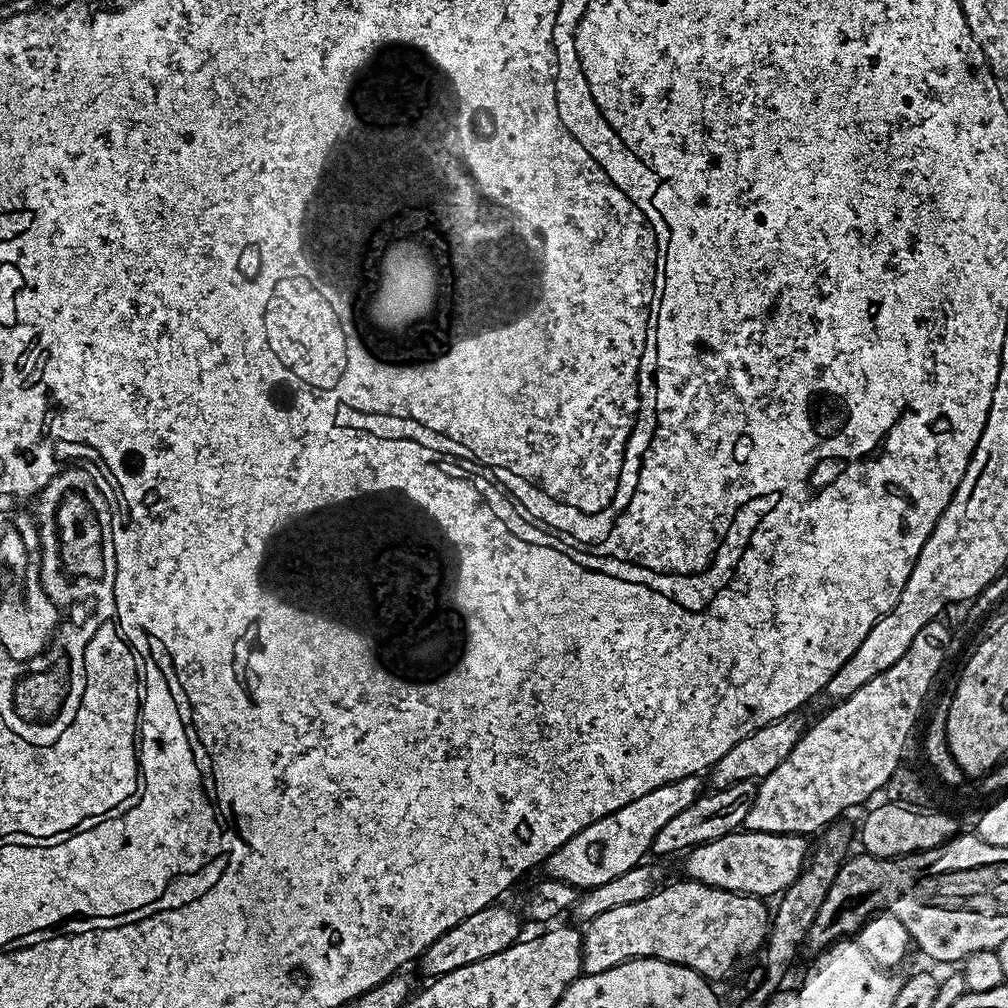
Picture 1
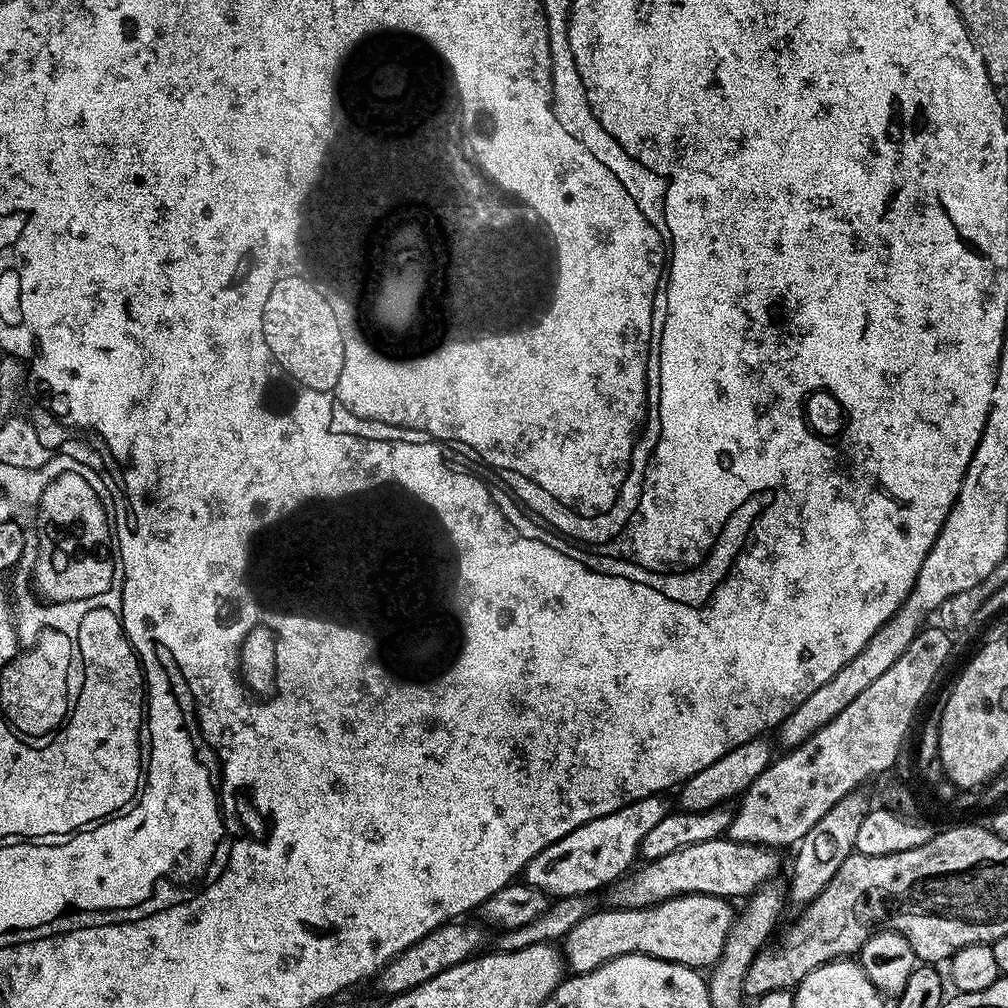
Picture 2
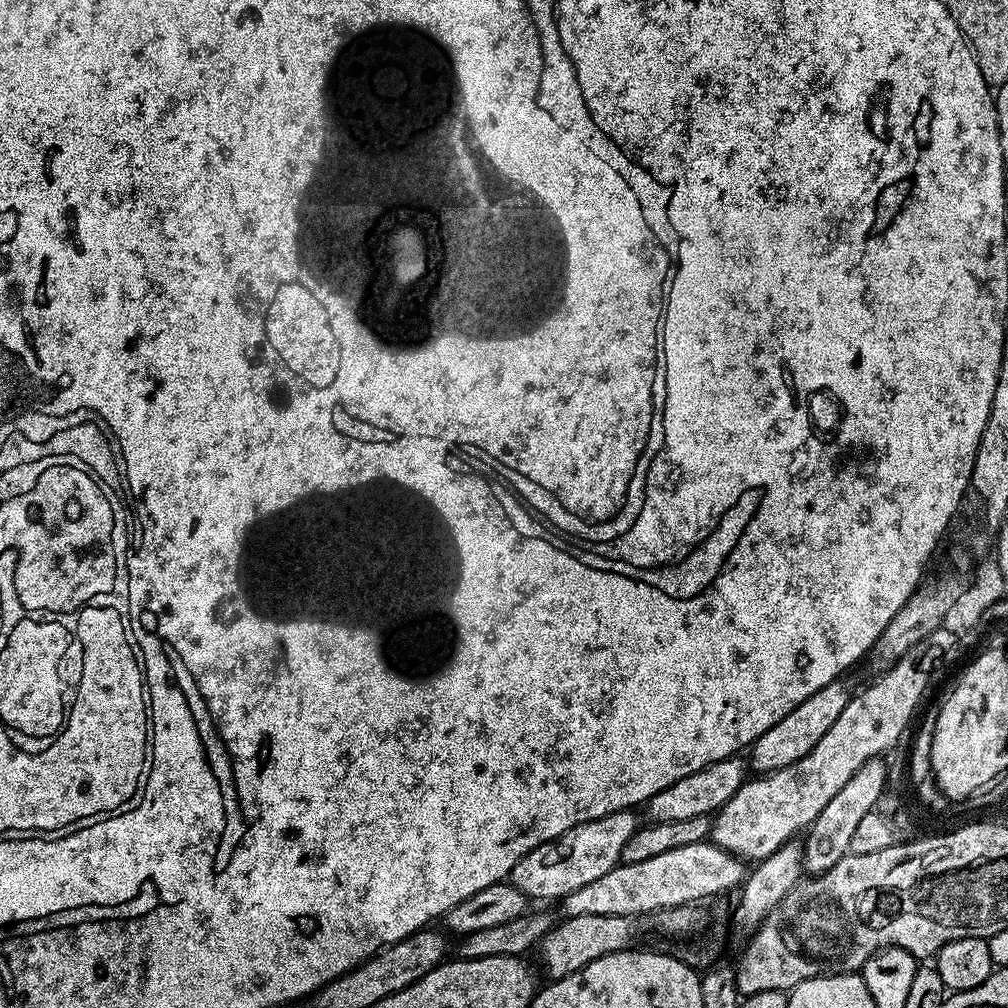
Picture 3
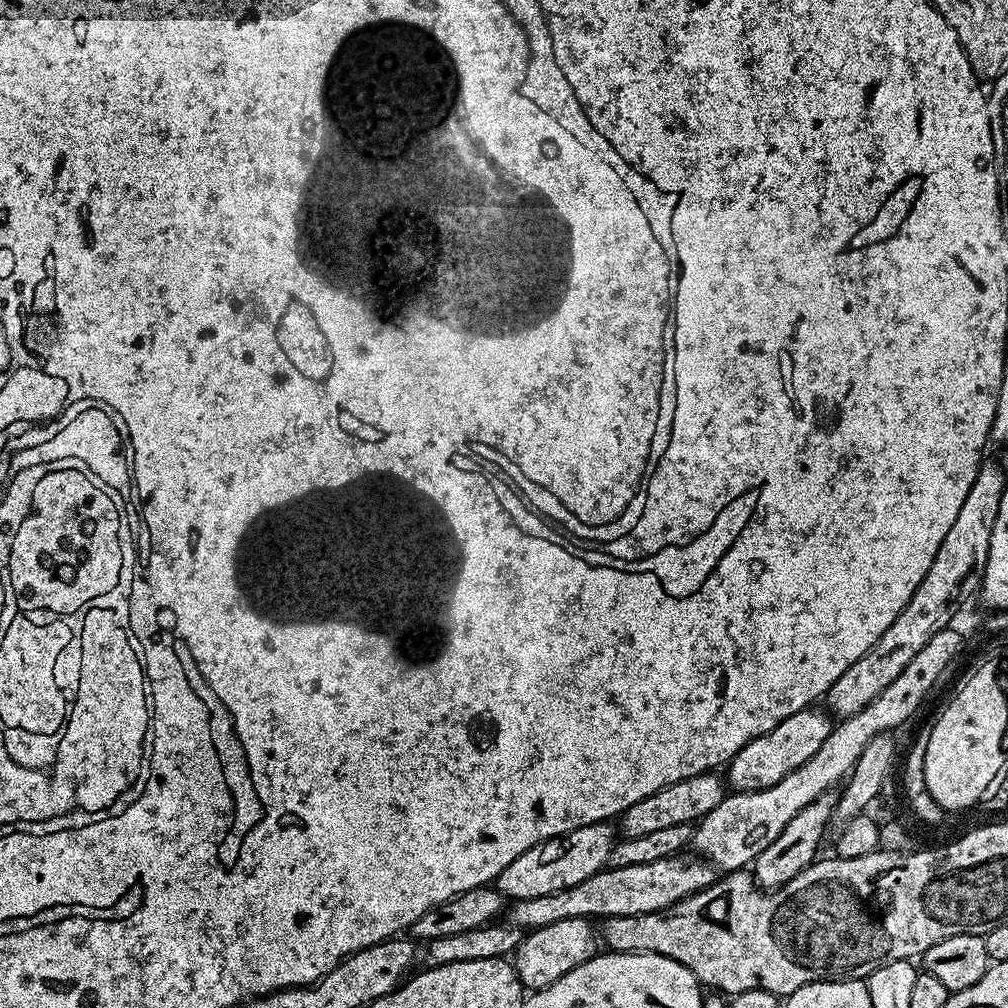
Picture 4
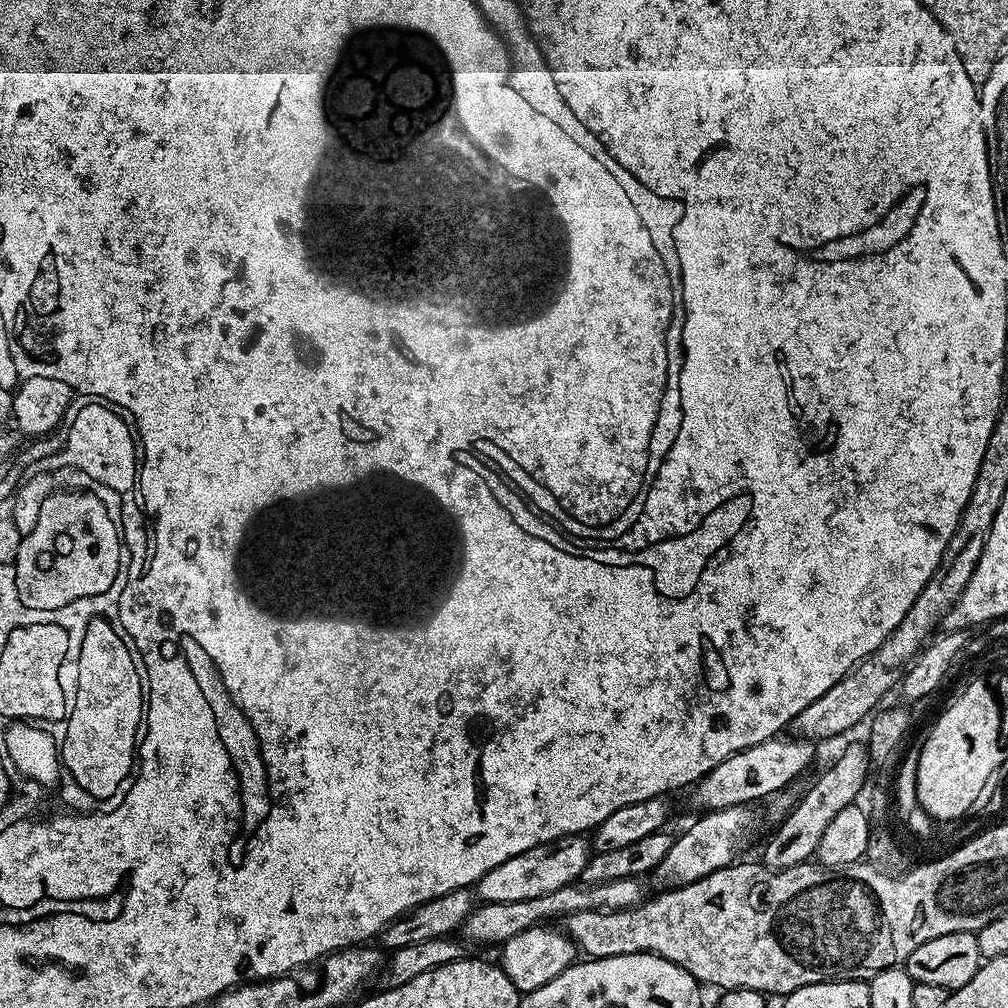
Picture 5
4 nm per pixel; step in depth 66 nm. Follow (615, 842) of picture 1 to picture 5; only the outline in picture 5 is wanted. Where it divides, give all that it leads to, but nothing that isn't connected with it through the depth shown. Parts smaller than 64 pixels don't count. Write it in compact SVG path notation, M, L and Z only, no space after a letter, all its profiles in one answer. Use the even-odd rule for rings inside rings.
M583 835L563 836L561 840L551 840L534 846L514 858L506 858L502 866L494 866L480 883L475 885L474 892L483 903L526 902L526 898L538 898L538 894L550 894L567 884L580 880L582 870L588 865L590 844Z

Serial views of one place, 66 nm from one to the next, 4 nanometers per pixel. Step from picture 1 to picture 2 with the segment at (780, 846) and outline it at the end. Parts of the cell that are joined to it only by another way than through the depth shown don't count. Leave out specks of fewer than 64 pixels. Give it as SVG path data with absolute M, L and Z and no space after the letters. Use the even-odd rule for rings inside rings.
M727 838L698 842L694 846L682 846L682 850L674 850L674 854L666 854L666 858L641 863L635 870L615 880L607 889L607 903L614 908L648 908L652 904L661 904L664 900L675 896L689 896L690 894L747 898L775 877L772 875L780 868L780 856L781 853L777 849L768 848L765 844L738 842Z

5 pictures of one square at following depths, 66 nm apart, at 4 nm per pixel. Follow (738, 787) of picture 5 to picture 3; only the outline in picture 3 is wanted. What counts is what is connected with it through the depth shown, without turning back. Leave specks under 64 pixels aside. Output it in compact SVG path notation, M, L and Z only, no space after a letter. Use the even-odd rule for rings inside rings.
M839 679L822 686L822 690L818 690L818 694L810 694L810 698L806 698L806 702L794 706L794 710L790 710L790 714L786 714L786 718L782 718L782 722L774 722L774 726L770 726L770 730L766 730L766 734L759 736L750 745L751 771L763 774L782 770L786 766L798 762L798 758L806 758L806 754L810 754L810 750L814 750L814 746L818 746L818 741L826 735L826 730L830 730L830 726L834 726L834 722L838 722L838 714L842 714L842 710L852 699L853 689L848 689L844 683L843 679Z

